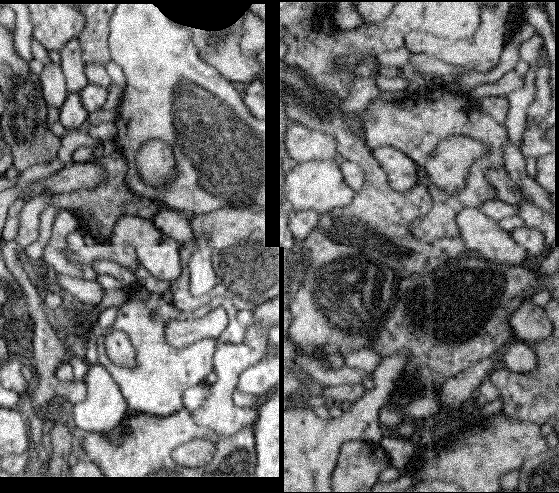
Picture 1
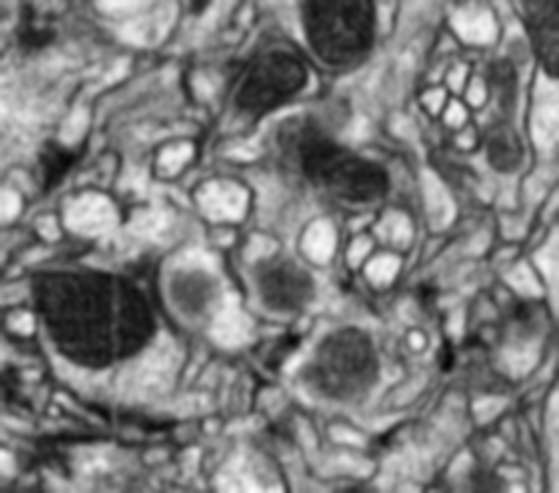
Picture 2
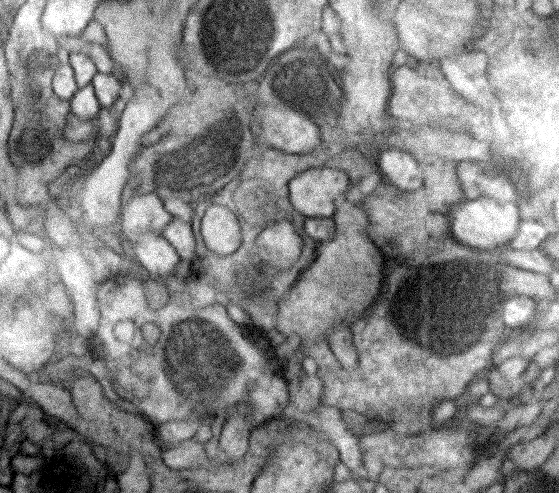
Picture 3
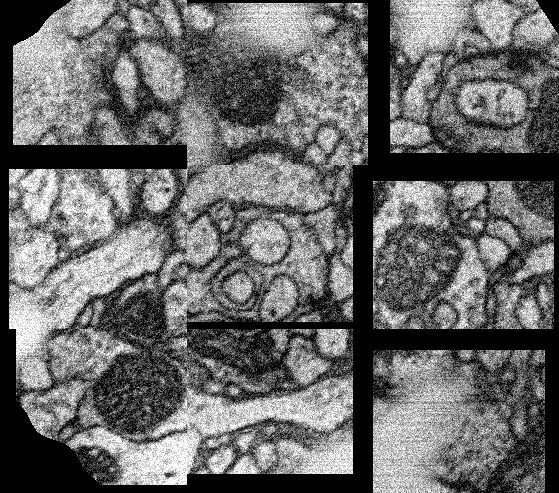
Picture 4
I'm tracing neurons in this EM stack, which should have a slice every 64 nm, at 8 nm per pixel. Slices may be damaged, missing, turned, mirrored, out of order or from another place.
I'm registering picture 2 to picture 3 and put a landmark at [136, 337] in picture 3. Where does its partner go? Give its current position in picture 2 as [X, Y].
[404, 347]

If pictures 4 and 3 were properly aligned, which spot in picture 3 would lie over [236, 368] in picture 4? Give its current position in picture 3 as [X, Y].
[174, 150]

